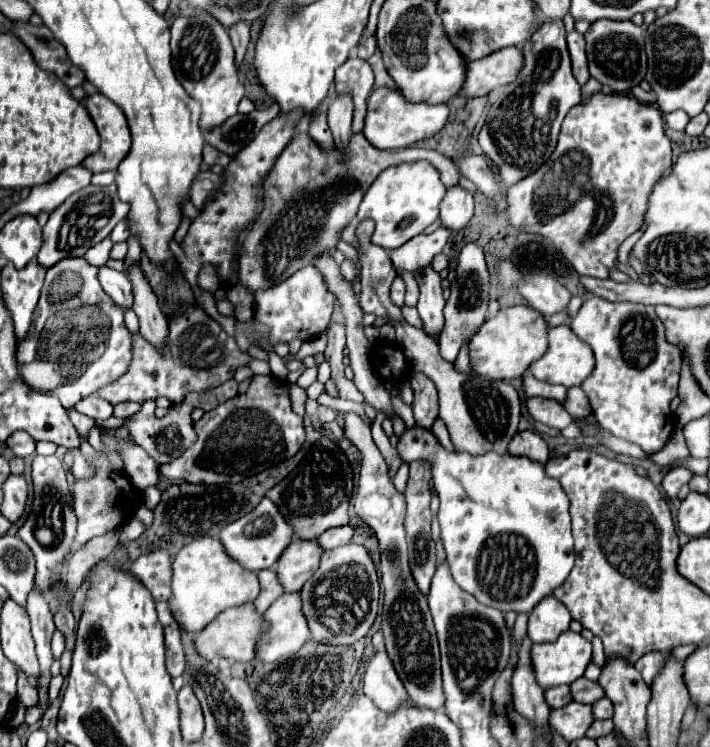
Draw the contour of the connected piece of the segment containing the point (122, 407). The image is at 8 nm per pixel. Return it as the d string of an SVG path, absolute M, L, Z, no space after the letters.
M119 403L113 407L113 415L115 417L131 417L133 413L139 411L139 403Z

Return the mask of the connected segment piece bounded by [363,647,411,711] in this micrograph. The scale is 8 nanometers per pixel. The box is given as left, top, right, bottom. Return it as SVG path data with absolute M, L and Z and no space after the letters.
M381 647L363 675L363 691L383 711L395 711L399 703L411 703L403 683L399 681L387 651Z

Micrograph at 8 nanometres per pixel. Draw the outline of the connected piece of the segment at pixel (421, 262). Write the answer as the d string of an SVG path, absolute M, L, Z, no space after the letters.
M439 227L435 233L417 235L415 239L411 239L411 243L405 243L401 249L391 251L389 257L397 275L415 273L427 267L431 259L443 251L447 237L449 237L449 231L445 227Z

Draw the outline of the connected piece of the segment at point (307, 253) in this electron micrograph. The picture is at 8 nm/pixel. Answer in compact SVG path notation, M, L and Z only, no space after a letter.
M297 133L275 161L271 173L265 177L265 207L259 215L259 223L255 223L243 243L245 251L239 265L241 285L249 293L257 293L261 289L275 287L293 275L299 267L311 265L315 251L327 251L335 247L341 229L357 215L363 195L383 169L403 161L419 159L427 159L433 167L439 169L447 189L459 185L461 175L451 159L431 149L405 147L383 151L367 143L363 135L355 135L355 139L351 139L351 155L347 155L347 159L339 159L335 151L329 155L319 151L307 133Z

